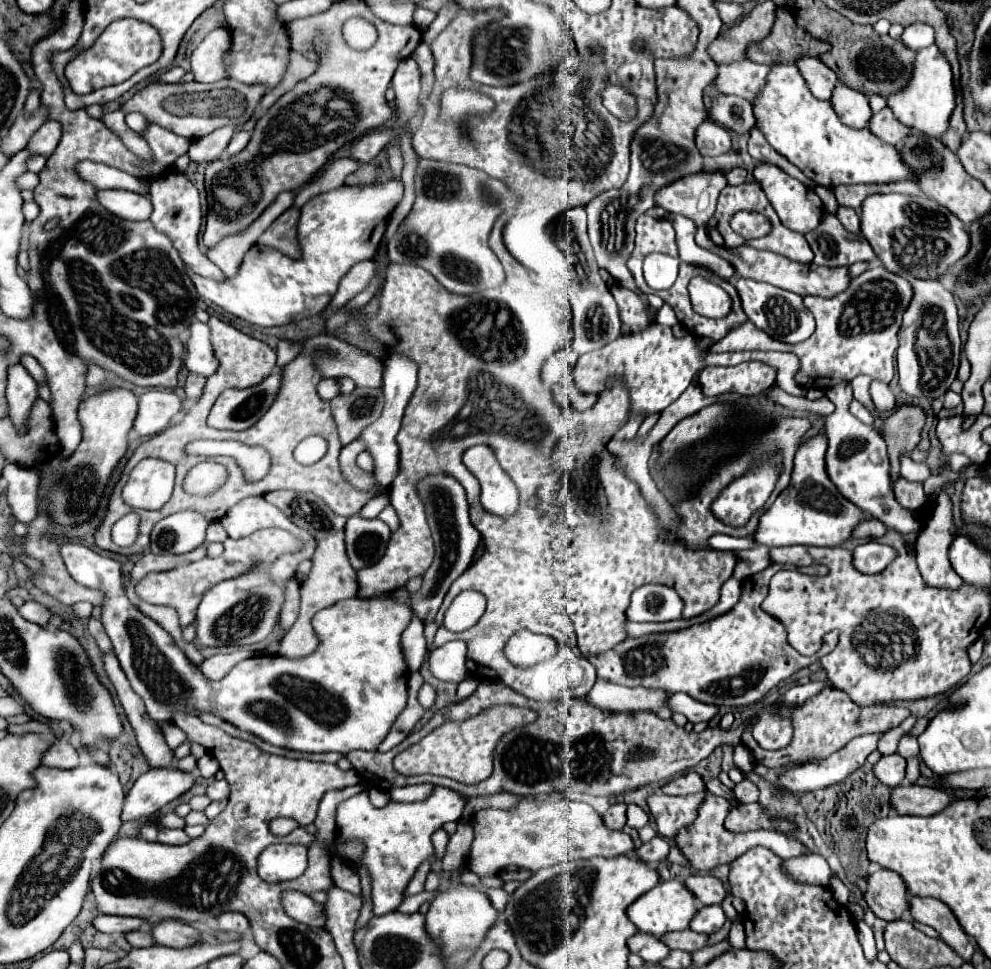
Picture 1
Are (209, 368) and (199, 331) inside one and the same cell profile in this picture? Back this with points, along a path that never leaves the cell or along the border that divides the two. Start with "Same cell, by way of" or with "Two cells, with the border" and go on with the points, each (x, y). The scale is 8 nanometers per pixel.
Same cell, by way of (206, 362)

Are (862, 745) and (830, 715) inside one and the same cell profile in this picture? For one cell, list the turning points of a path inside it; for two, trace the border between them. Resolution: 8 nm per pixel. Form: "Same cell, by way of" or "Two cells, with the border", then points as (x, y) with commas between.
Two cells, with the border (785, 770), (792, 765), (826, 760), (826, 757), (832, 756), (841, 748), (844, 748), (857, 736), (884, 733)

